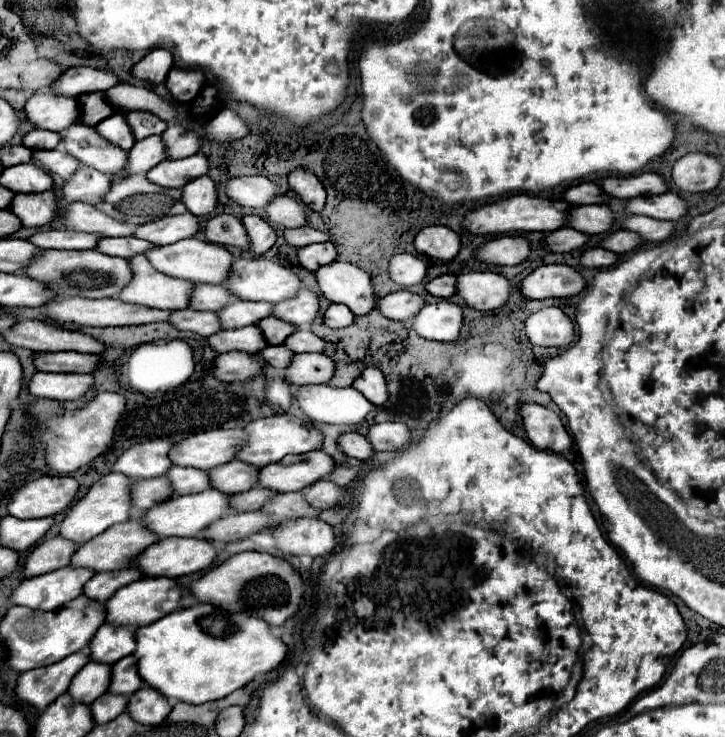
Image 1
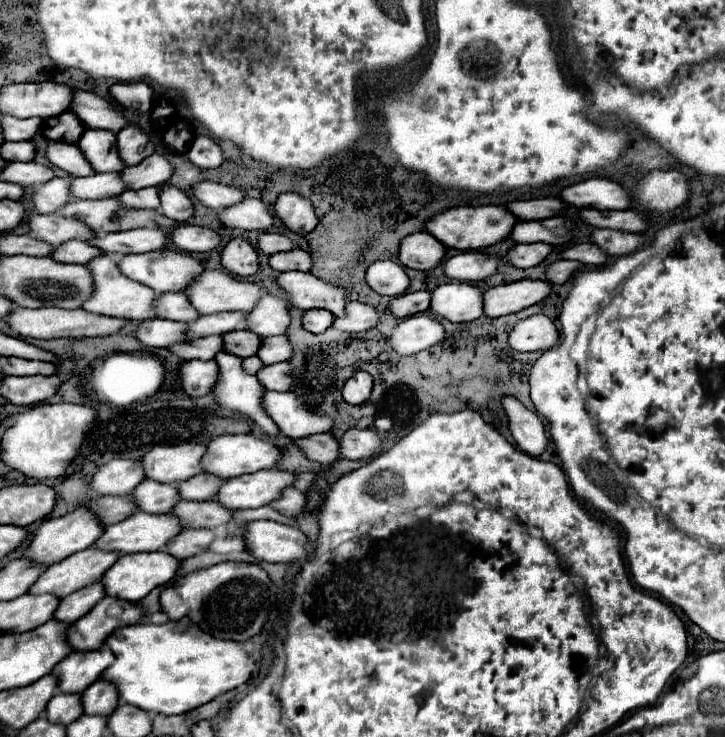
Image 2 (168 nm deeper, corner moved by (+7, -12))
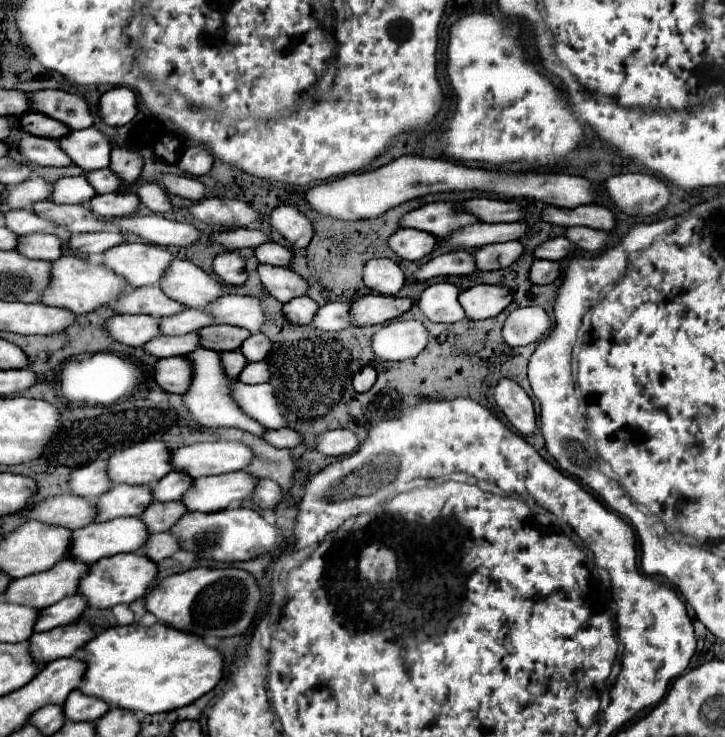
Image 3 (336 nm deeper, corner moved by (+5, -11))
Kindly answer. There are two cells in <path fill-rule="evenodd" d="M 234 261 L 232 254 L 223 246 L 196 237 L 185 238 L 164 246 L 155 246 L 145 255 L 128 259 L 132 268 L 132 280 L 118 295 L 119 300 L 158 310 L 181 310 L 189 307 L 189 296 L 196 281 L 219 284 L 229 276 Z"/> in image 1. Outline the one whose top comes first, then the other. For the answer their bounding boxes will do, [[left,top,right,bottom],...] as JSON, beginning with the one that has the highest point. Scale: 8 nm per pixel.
[[144,237,234,285],[119,255,195,311]]

